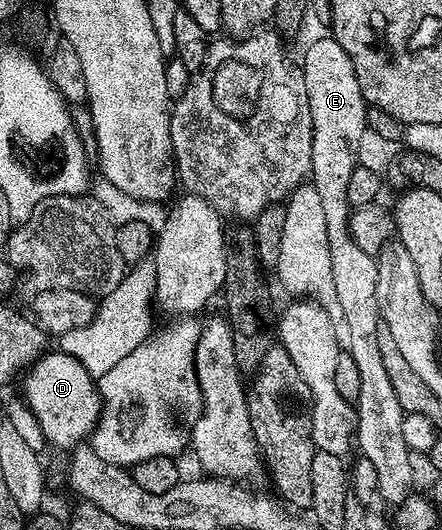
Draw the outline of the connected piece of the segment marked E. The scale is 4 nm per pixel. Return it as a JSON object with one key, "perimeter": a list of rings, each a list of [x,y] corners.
{"perimeter":[[[324,35],[315,40],[305,51],[301,60],[305,89],[309,100],[310,118],[313,119],[313,153],[310,155],[311,176],[309,183],[317,191],[324,211],[326,238],[329,242],[330,271],[333,272],[333,283],[337,292],[338,303],[342,309],[342,322],[347,325],[349,346],[347,352],[357,364],[360,372],[361,388],[358,391],[356,406],[356,446],[358,452],[369,459],[376,468],[378,481],[378,498],[392,507],[404,503],[412,492],[411,485],[415,477],[413,460],[410,449],[401,436],[401,423],[404,422],[404,411],[397,399],[393,385],[386,374],[385,363],[382,362],[380,347],[378,346],[377,331],[380,327],[379,306],[376,303],[377,269],[376,258],[363,251],[357,245],[350,233],[350,219],[353,206],[349,203],[349,182],[353,171],[359,167],[357,155],[363,147],[363,133],[367,124],[367,104],[357,81],[356,69],[352,59],[346,55],[334,37]]]}

